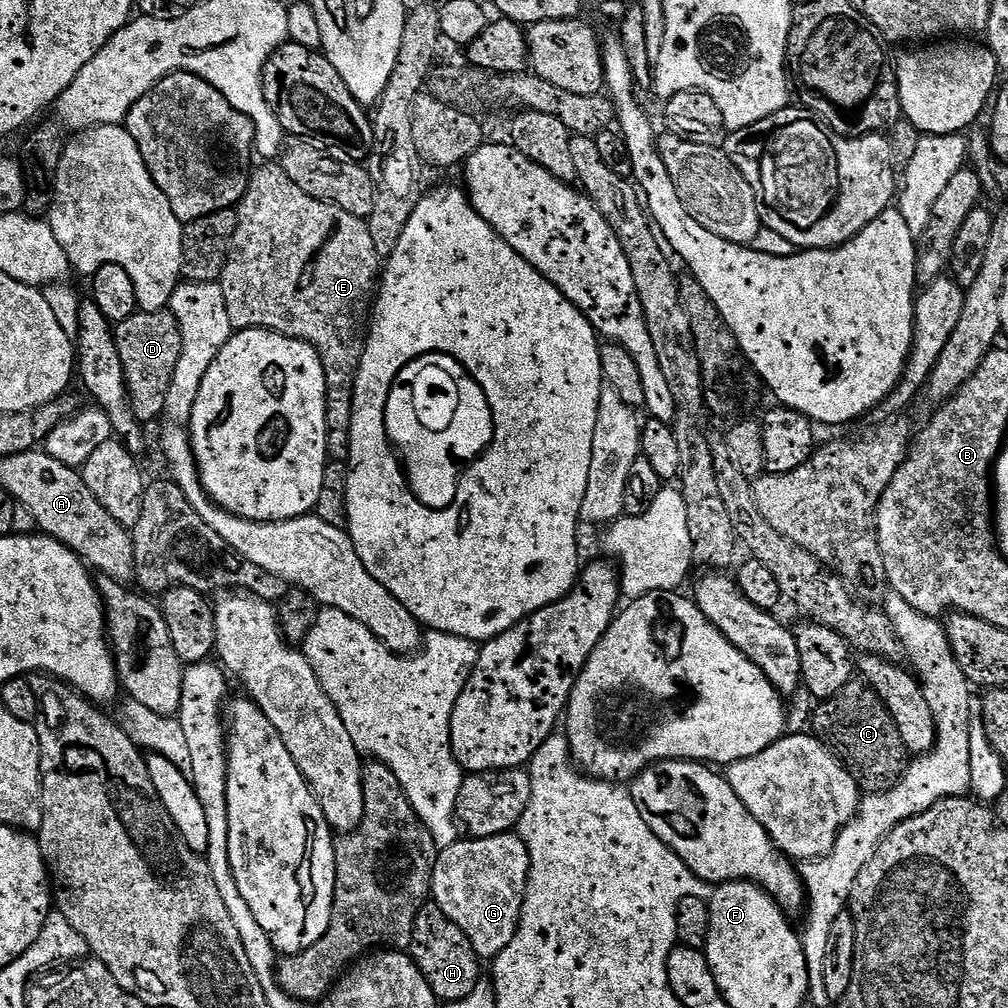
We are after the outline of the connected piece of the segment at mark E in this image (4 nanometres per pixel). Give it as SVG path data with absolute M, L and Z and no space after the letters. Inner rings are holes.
M264 162L249 175L248 189L241 198L236 208L236 233L232 239L232 247L228 249L228 261L222 270L219 278L219 286L226 298L226 314L230 314L230 322L233 329L243 330L246 328L261 328L277 332L283 336L291 336L297 340L307 340L314 346L316 353L322 358L322 370L326 374L326 394L328 395L328 455L332 460L348 459L348 431L352 425L352 403L354 402L354 390L358 370L362 362L367 334L370 330L369 322L374 306L375 292L378 286L378 279L382 272L382 258L374 247L374 238L370 235L367 219L346 214L337 204L327 204L318 198L310 198L306 190L294 186L286 175L286 170L280 168L279 163Z

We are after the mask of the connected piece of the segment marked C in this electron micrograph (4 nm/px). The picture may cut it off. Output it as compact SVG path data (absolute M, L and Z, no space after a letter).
M853 678L838 694L815 707L811 731L843 762L861 793L879 794L898 786L908 770L910 754L902 742L902 734L898 734L898 725L890 710L886 710L882 698L878 698L863 678Z

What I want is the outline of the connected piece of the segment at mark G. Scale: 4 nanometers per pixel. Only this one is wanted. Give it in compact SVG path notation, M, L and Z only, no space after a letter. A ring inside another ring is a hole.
M515 831L503 832L490 838L461 838L448 848L439 849L432 875L431 899L470 938L470 946L474 946L477 956L485 961L495 960L510 941L520 925L520 915L524 899L528 893L528 879L530 878L530 854L526 842Z

